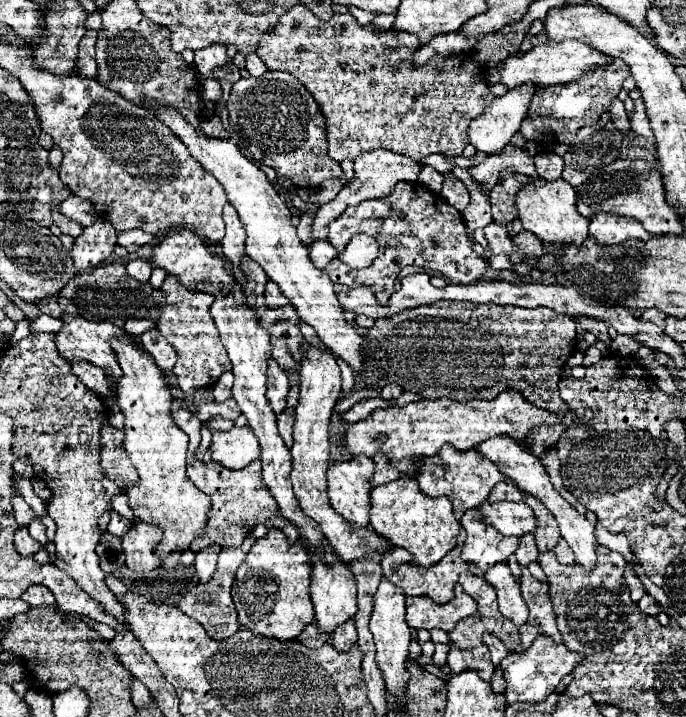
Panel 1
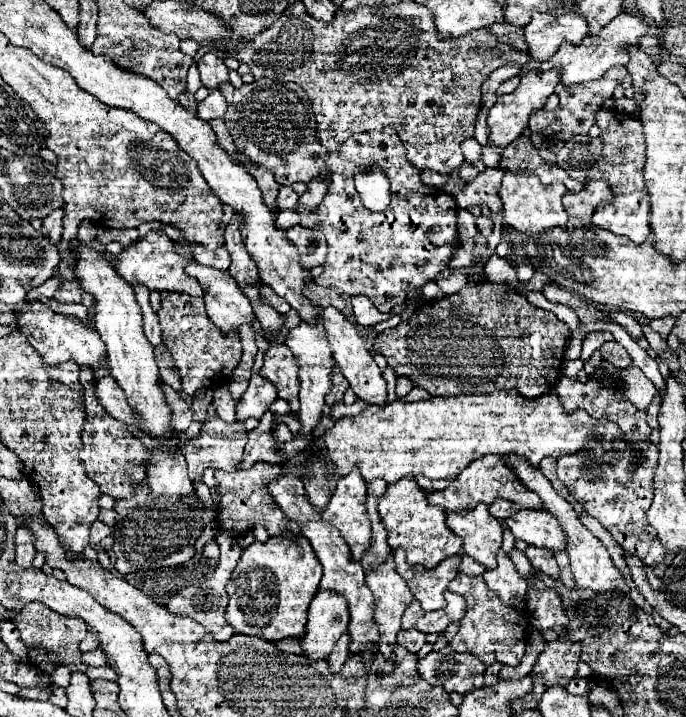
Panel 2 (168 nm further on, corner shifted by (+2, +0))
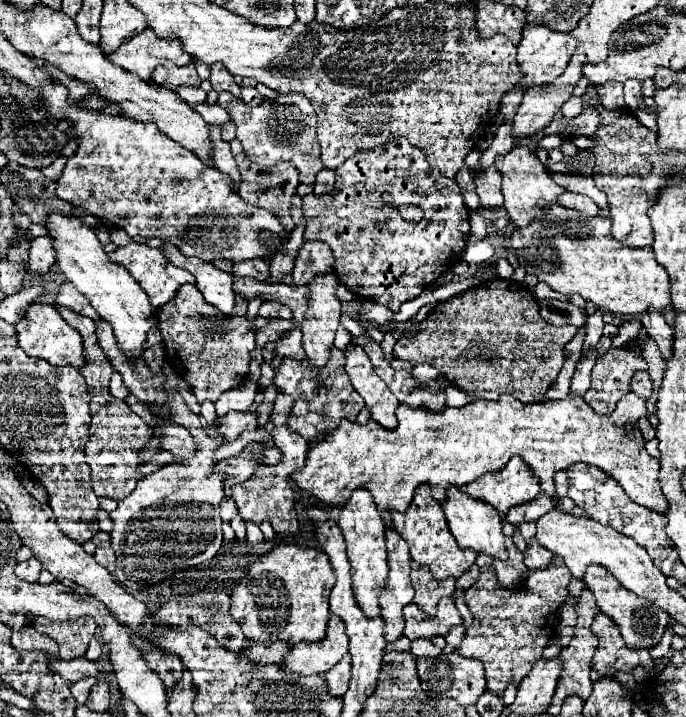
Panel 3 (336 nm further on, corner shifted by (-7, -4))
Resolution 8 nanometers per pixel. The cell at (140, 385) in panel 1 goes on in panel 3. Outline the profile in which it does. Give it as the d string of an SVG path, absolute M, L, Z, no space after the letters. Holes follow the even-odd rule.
M53 210L51 216L47 216L45 228L53 238L55 260L59 270L69 282L75 284L77 290L81 290L89 298L91 306L99 312L99 316L113 326L113 334L117 338L119 348L129 356L141 356L147 332L157 322L157 310L151 308L143 288L139 288L135 278L123 268L119 268L119 264L107 260L107 254L101 242L97 240L95 230L87 226L81 218L65 216Z

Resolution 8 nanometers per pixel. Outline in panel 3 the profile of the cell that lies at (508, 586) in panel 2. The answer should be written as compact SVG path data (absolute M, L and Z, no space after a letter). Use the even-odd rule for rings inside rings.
M505 536L505 548L507 548L507 560L493 560L493 568L497 570L499 584L507 588L519 588L527 576L527 566L523 564L523 552L513 544L511 536Z

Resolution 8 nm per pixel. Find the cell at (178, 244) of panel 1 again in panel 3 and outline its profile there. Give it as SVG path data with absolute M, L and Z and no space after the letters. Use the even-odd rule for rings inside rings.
M129 242L127 246L119 246L115 252L107 254L107 256L109 256L111 262L123 266L123 268L139 282L139 286L147 292L149 302L151 302L153 308L159 308L159 306L163 306L167 300L171 300L171 296L175 296L175 292L177 292L177 288L179 288L181 284L185 284L185 282L193 284L193 276L191 276L187 270L175 268L173 264L167 264L167 262L163 260L161 248L149 248L147 244Z

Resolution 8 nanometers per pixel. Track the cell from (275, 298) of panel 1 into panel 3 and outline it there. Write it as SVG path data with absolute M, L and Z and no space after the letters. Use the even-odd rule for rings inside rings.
M263 302L259 308L259 316L263 318L291 318L291 310L279 302Z

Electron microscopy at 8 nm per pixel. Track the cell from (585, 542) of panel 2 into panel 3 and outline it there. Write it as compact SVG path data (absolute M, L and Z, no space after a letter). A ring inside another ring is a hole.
M595 564L591 568L587 568L587 574L585 574L585 584L589 586L589 590L593 592L595 600L597 600L597 606L599 610L609 616L621 630L623 638L625 638L625 644L627 648L653 648L661 642L661 636L667 628L667 622L669 622L669 614L663 612L661 608L655 608L655 604L635 596L633 592L627 592L627 588L623 588L613 576L611 572L607 572L607 568L597 568Z

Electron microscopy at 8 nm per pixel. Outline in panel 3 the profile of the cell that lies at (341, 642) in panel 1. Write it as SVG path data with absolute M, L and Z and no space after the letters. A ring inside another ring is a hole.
M343 656L343 660L339 664L335 664L327 674L327 692L333 698L341 698L347 692L347 684L349 684L349 676L351 676L351 656Z

